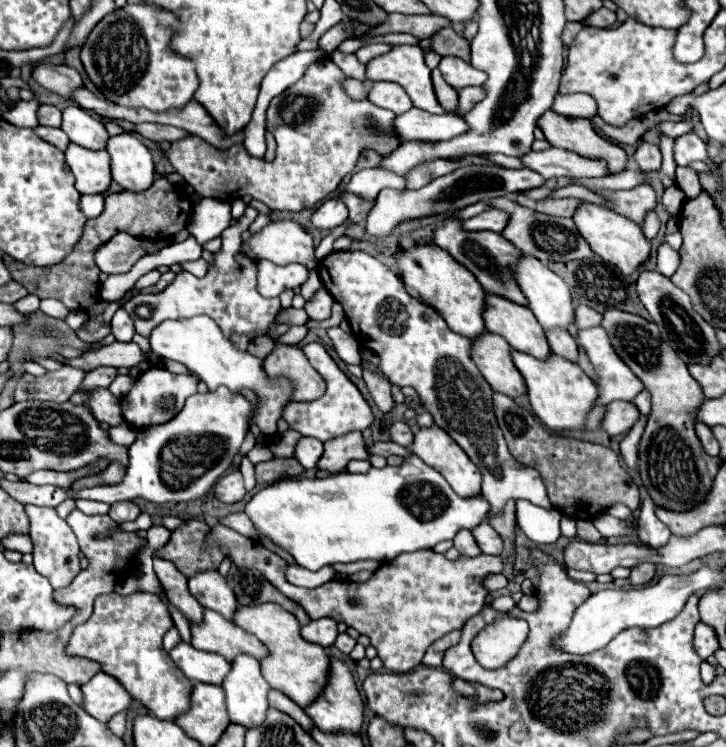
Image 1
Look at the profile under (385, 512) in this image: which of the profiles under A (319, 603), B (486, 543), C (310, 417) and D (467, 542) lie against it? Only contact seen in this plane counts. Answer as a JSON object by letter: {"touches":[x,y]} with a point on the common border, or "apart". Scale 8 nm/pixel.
{"A":{"touches":[407,552]},"B":{"touches":[479,523]},"C":"apart","D":{"touches":[460,529]}}

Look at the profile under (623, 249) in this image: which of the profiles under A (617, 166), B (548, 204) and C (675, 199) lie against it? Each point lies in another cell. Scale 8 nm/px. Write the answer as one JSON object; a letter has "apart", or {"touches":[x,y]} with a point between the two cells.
{"A":"apart","B":{"touches":[575,208]},"C":"apart"}

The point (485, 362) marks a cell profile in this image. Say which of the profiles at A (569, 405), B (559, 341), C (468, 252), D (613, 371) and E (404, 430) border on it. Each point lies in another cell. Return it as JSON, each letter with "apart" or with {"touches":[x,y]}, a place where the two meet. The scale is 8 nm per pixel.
{"A":{"touches":[519,372]},"B":"apart","C":"apart","D":"apart","E":"apart"}

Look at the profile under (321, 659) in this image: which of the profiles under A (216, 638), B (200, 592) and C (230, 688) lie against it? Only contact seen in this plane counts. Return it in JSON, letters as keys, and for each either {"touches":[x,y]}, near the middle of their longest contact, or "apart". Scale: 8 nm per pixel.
{"A":{"touches":[255,637]},"B":{"touches":[235,612]},"C":{"touches":[264,675]}}

